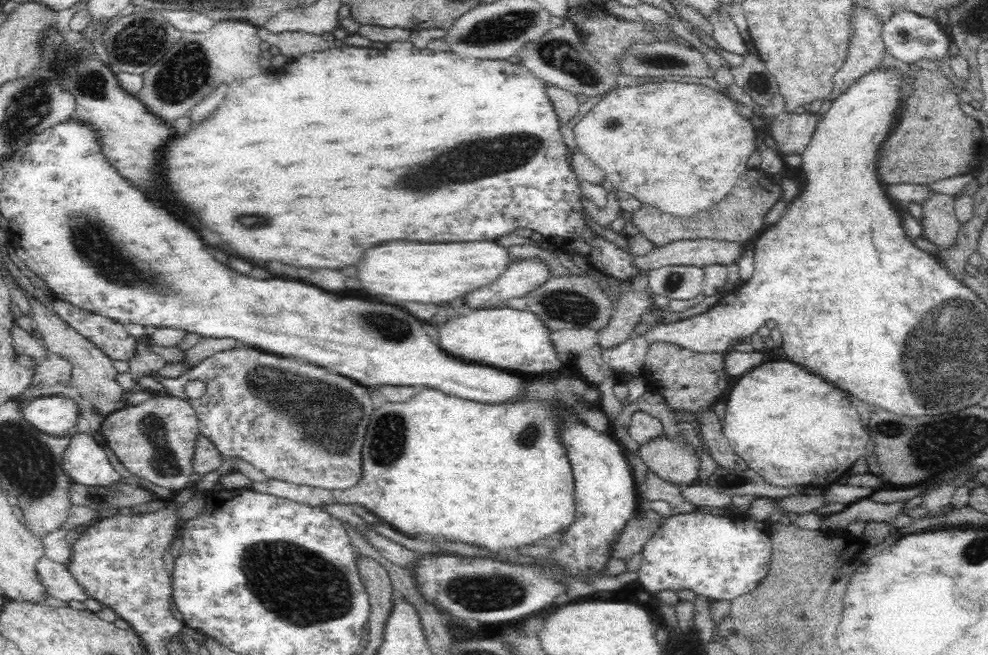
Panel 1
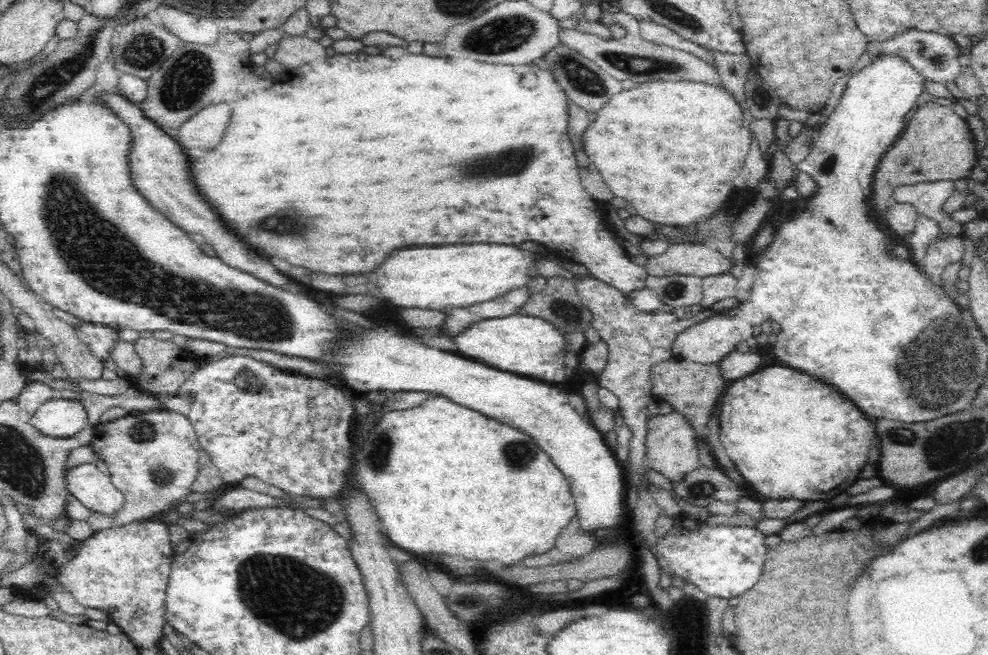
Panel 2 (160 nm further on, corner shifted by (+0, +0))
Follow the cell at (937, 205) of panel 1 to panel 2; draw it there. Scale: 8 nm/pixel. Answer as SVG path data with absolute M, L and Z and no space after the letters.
M941 229L929 245L926 248L922 270L928 277L932 277L936 285L941 286L941 274L944 267L948 263L962 259L965 246L960 236L946 234Z

